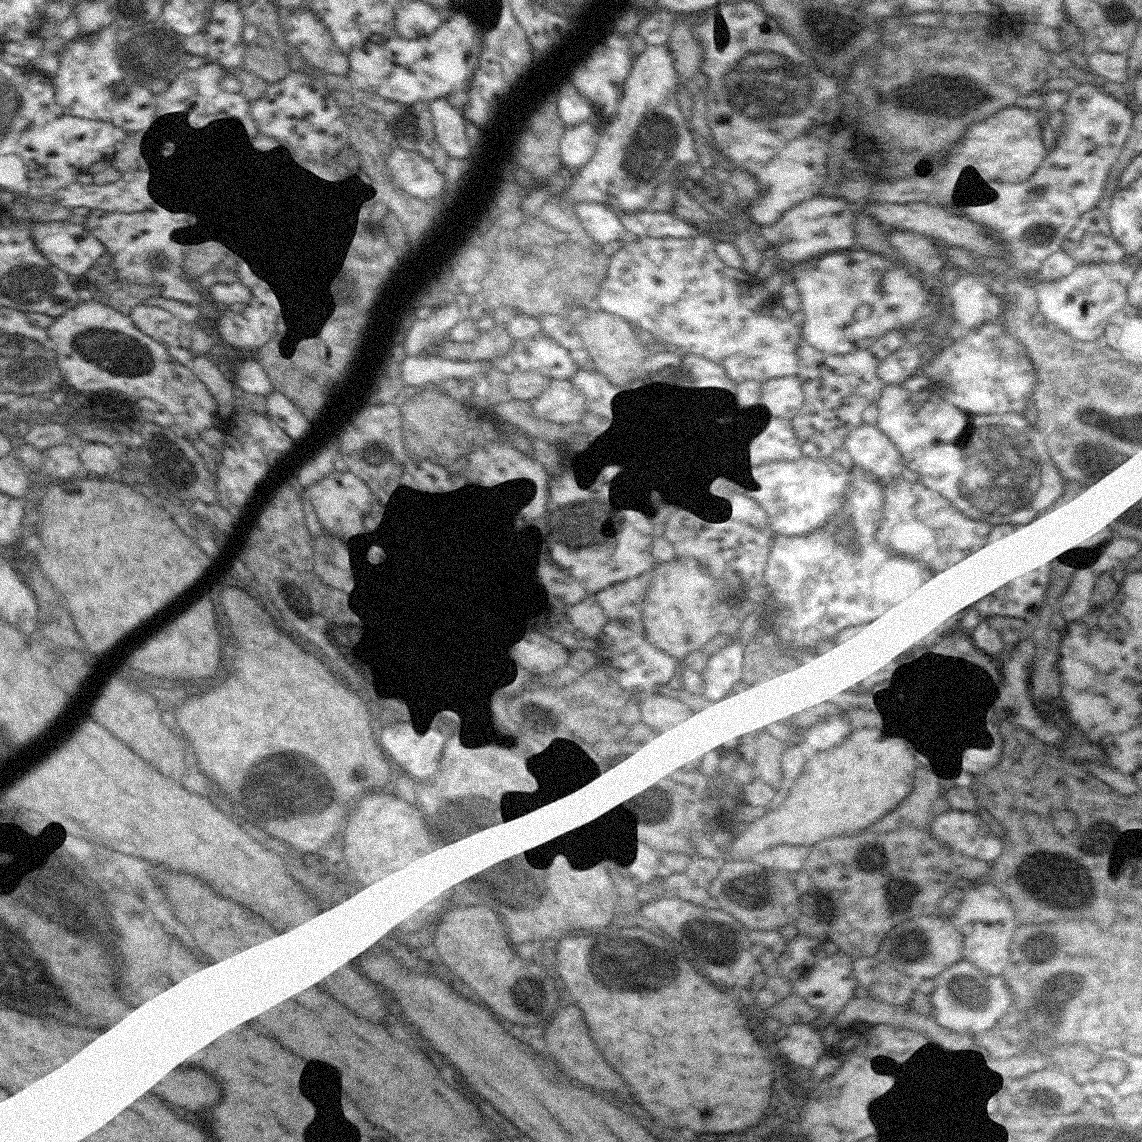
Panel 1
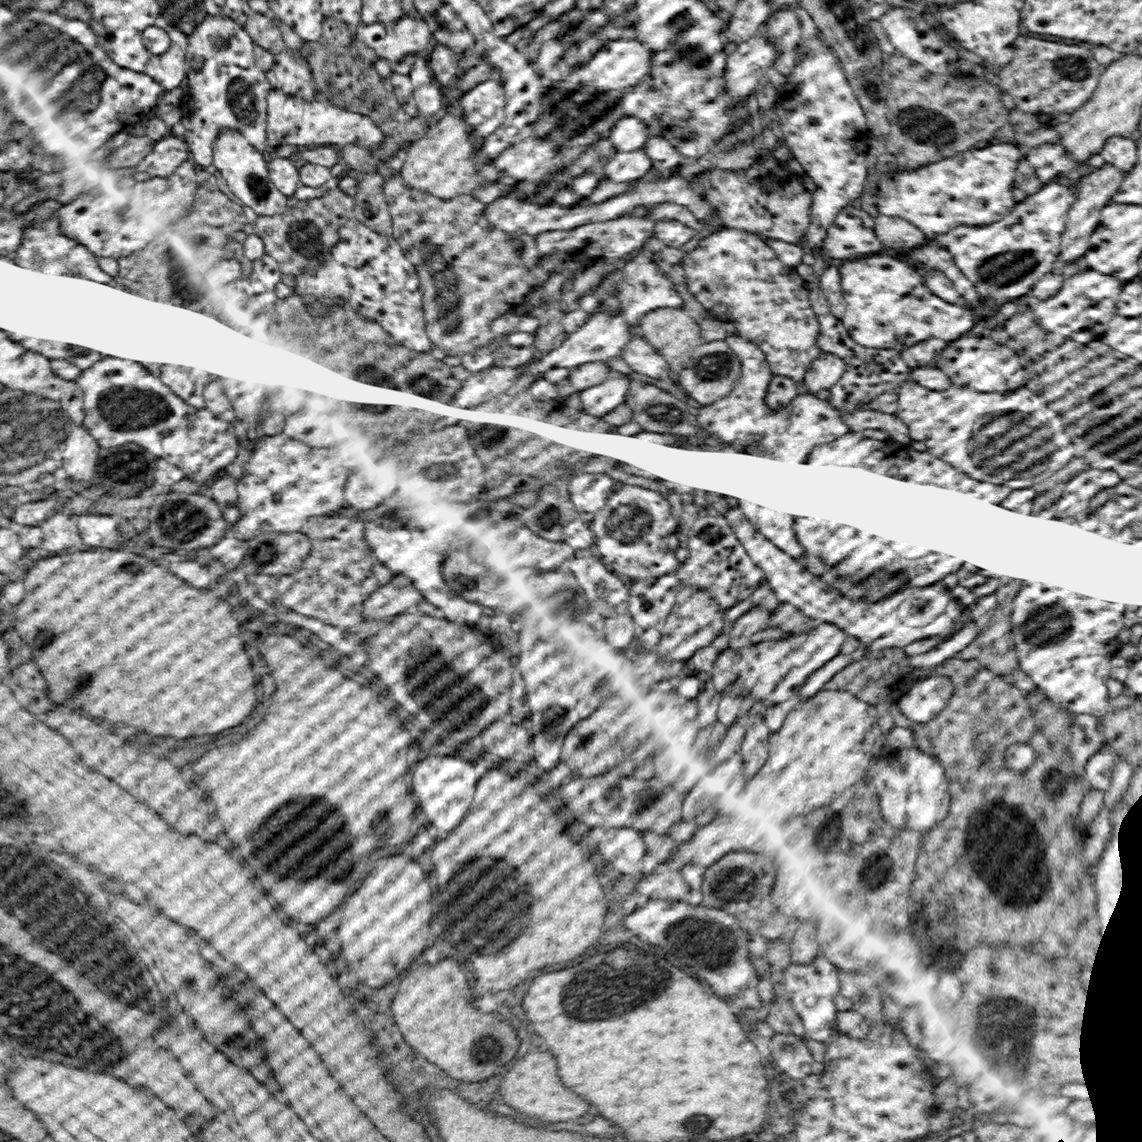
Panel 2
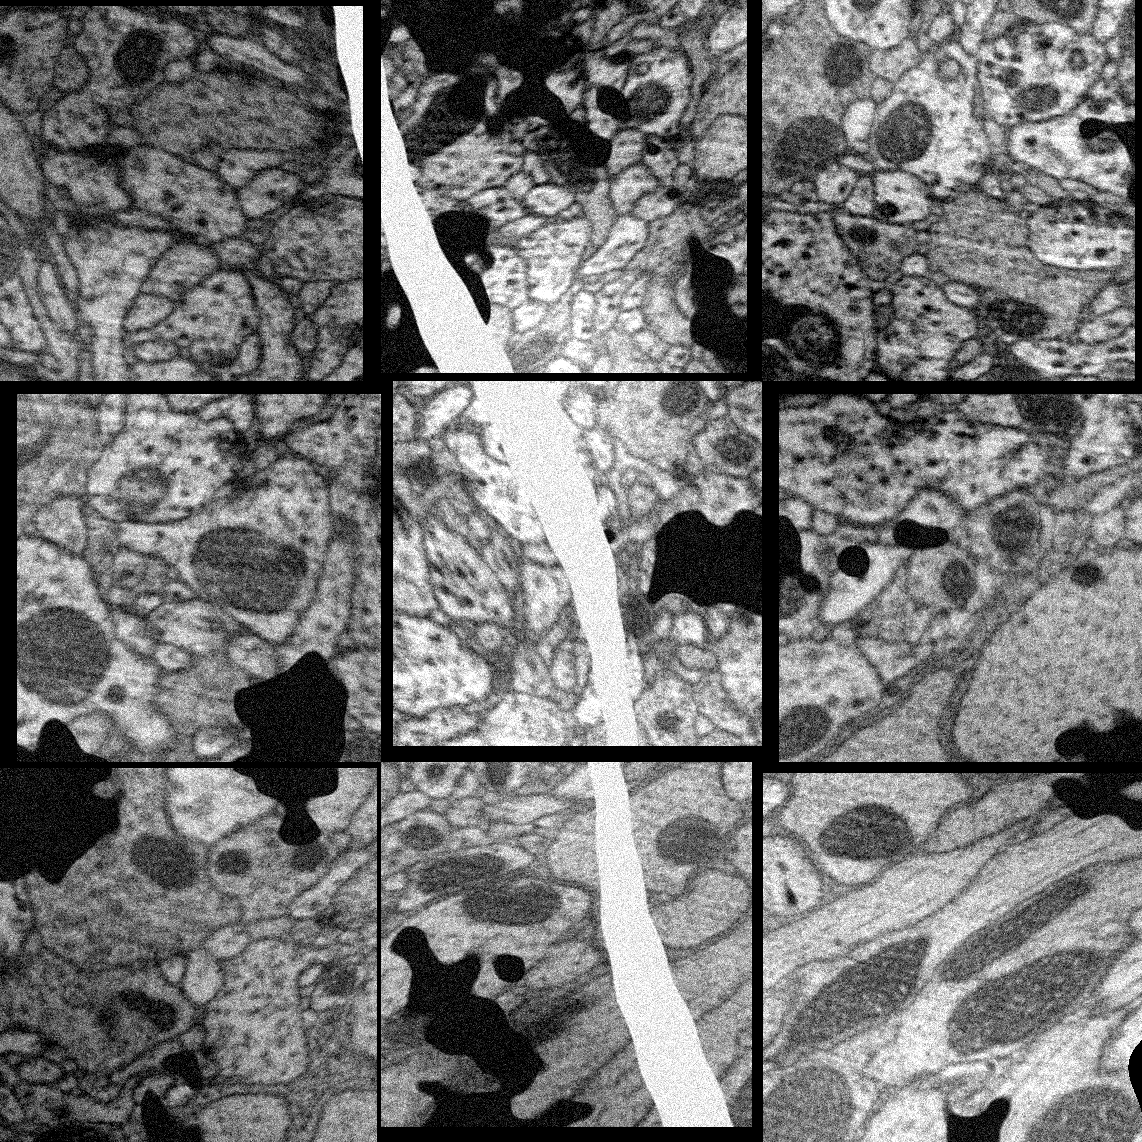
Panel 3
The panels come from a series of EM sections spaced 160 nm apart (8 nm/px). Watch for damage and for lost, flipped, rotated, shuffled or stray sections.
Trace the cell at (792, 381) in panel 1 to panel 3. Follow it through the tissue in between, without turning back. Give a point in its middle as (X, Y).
(248, 361)

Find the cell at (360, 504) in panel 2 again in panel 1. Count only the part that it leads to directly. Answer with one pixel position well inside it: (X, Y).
(284, 412)

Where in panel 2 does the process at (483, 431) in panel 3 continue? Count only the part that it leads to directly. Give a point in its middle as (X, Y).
(588, 491)

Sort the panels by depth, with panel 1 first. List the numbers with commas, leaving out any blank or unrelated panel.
1, 2, 3

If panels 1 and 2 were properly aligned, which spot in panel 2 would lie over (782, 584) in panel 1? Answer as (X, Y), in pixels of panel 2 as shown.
(791, 589)

